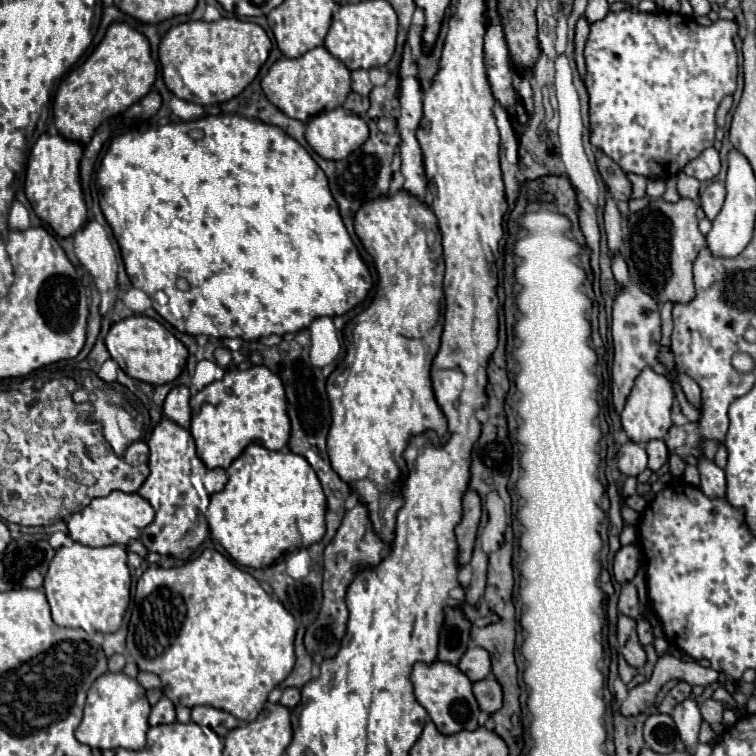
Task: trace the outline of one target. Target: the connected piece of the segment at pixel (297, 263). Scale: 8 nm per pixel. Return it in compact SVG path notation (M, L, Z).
M205 116L189 122L171 122L171 124L147 124L137 130L127 130L113 138L107 154L101 160L97 172L97 194L99 206L105 220L109 222L115 240L121 248L121 256L127 268L127 276L135 288L143 290L153 303L159 316L163 316L179 332L191 336L209 336L209 338L243 338L257 340L263 336L283 336L289 332L299 332L307 328L313 318L321 316L343 316L361 304L373 284L367 264L361 260L355 244L351 242L345 224L339 216L337 202L333 200L327 184L325 172L309 156L309 152L281 128L245 120L239 116Z

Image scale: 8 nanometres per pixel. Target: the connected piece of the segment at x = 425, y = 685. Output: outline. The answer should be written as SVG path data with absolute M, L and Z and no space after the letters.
M435 660L433 664L417 662L411 672L411 682L415 688L417 702L427 710L441 734L455 734L459 730L475 730L479 720L479 706L471 692L471 680L453 664Z

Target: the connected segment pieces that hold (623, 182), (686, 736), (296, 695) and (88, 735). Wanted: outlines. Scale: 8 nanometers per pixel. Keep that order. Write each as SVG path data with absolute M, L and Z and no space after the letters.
M595 150L597 154L597 168L599 168L599 174L603 178L603 182L607 184L611 196L615 200L629 200L631 198L631 184L627 180L627 176L621 172L621 168L611 160L607 158L601 150Z
M687 698L681 704L677 704L675 710L673 710L673 720L677 724L679 736L687 742L687 746L695 746L697 744L697 734L699 734L699 724L703 720L697 700Z
M285 688L281 696L281 704L287 708L295 708L301 700L301 690L299 688Z
M107 672L99 676L89 688L83 720L75 736L81 744L87 744L99 750L105 750L105 748L141 750L145 748L145 734L149 730L149 724L147 724L149 712L151 712L151 706L145 698L145 690L137 684L135 678L129 678L123 672Z

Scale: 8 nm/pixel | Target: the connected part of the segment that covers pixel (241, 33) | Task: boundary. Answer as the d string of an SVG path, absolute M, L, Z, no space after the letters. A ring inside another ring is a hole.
M239 18L217 22L183 22L173 26L159 44L159 64L169 92L193 104L219 104L241 94L259 74L271 50L265 30Z

